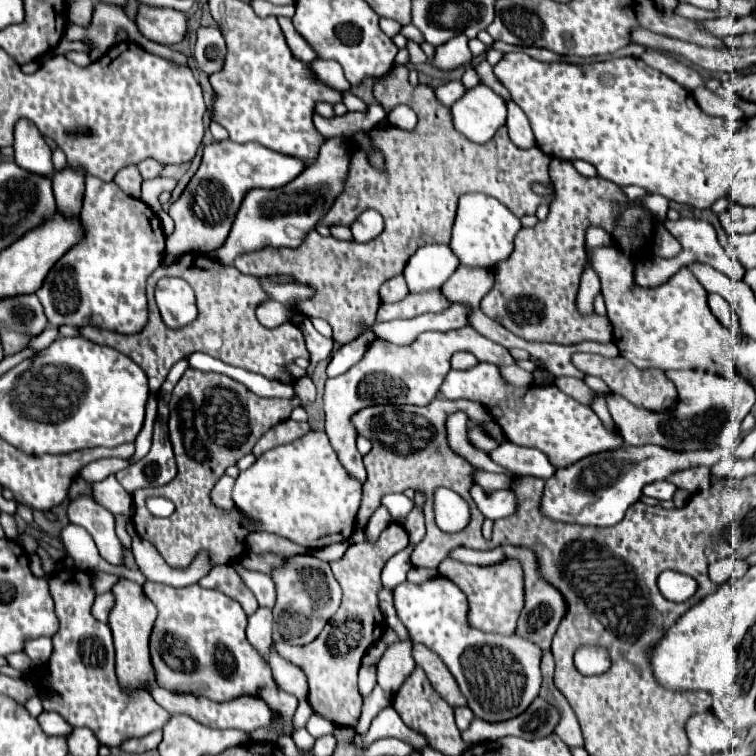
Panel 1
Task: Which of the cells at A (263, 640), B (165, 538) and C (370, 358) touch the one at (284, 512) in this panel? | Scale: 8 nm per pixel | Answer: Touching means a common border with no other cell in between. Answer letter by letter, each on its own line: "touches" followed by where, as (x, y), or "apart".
A: apart
B: touches (242, 511)
C: touches (339, 461)

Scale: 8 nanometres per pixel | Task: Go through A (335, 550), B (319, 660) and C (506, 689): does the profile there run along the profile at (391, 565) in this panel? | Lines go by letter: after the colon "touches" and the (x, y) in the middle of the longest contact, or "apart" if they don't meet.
A: apart
B: touches (385, 563)
C: touches (399, 584)

